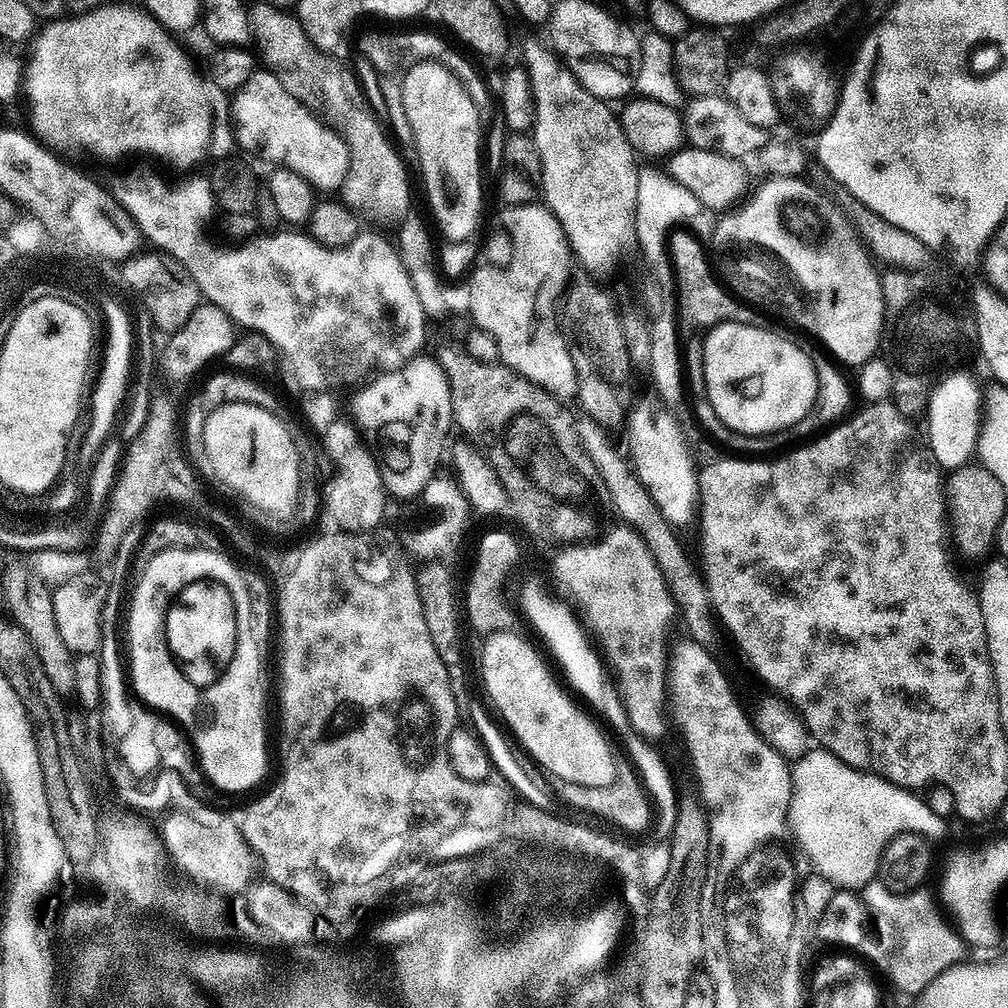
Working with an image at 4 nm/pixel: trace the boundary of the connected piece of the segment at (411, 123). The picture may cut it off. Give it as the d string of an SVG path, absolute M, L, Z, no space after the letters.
M423 60L421 64L414 64L405 74L402 102L406 128L412 131L412 140L416 143L416 156L420 159L420 172L424 175L424 192L428 195L432 216L444 235L443 239L458 243L475 237L476 227L480 224L480 211L484 208L484 188L480 185L482 125L470 94L466 94L462 82L458 82L458 78L449 68L432 60Z

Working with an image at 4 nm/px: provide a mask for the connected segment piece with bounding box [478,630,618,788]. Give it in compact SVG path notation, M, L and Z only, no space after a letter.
M519 631L489 632L483 639L479 679L484 679L484 688L488 691L491 707L510 722L510 730L526 746L533 761L543 769L549 777L557 776L560 780L572 784L576 788L606 787L613 784L618 773L616 760L612 757L612 748L606 737L600 733L600 728L564 693L565 685L552 677L550 669L544 665L542 657L536 653L536 648L528 640L519 636Z

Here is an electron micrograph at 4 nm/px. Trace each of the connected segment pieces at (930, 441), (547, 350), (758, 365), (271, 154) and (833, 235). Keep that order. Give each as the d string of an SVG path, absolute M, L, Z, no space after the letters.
M952 372L933 383L928 393L928 432L926 443L941 469L955 470L963 468L976 456L976 443L980 437L980 421L986 396L980 392L980 384L972 372Z
M543 203L513 204L503 210L505 212L502 228L503 231L508 232L512 243L510 262L505 271L492 270L483 274L473 271L467 277L466 283L470 290L472 311L475 312L471 323L475 327L486 330L488 334L493 335L494 342L498 342L499 363L513 368L520 376L525 376L538 387L545 388L554 397L575 397L576 371L572 353L562 335L561 325L560 328L556 325L558 305L565 295L566 285L570 280L568 266L574 260L568 247L568 239L564 236L564 231L556 215Z
M722 322L703 333L706 390L714 414L730 426L730 430L747 436L766 436L791 430L794 422L802 422L814 404L818 378L814 374L811 355L803 352L792 340L771 332L771 327L743 325L742 322Z
M258 70L250 74L244 85L236 89L230 103L232 125L236 129L236 143L241 149L261 152L266 159L273 160L271 162L273 165L283 166L302 174L302 178L306 178L306 182L310 182L317 193L332 194L342 188L351 160L347 141L335 127L329 127L317 113L312 112L298 98L291 95L273 72Z
M769 175L767 179L768 180L762 181L757 188L755 185L755 187L747 193L743 203L727 209L727 211L721 215L724 217L713 226L712 248L710 246L710 264L714 269L715 275L719 277L723 287L726 288L728 292L735 294L745 304L751 305L753 308L765 314L781 312L786 319L793 320L798 327L805 328L812 336L817 336L817 338L825 344L823 347L827 349L841 365L853 364L853 366L859 366L865 364L865 362L873 359L873 357L880 352L880 335L882 334L882 326L884 325L884 299L882 298L882 290L880 289L881 273L879 271L876 272L875 266L872 265L872 256L869 250L865 248L865 244L860 239L858 233L856 233L855 227L851 224L846 214L837 206L836 202L832 200L831 195L824 193L814 185L808 184L808 181L800 176Z

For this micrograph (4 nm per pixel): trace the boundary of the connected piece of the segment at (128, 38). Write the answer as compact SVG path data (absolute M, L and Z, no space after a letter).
M101 3L99 6L95 8L91 8L90 11L84 12L81 16L69 16L67 18L61 18L59 20L53 20L50 23L46 24L46 28L44 27L37 31L34 39L31 41L30 49L32 48L32 53L29 54L28 60L26 56L26 65L24 71L24 82L22 85L22 94L24 98L28 98L28 116L32 119L32 125L30 125L31 131L34 133L37 140L48 145L49 148L53 150L61 150L60 148L64 148L66 146L70 148L81 148L84 152L93 152L96 156L101 156L104 160L112 160L115 156L124 156L127 152L149 152L152 156L157 156L160 160L169 160L172 164L177 164L180 168L188 168L191 164L200 164L203 162L204 158L209 155L208 143L211 138L211 110L209 108L210 96L204 93L204 80L200 77L200 72L198 69L192 65L192 60L187 56L186 53L183 52L182 49L176 45L177 37L173 35L173 33L169 32L167 28L163 28L150 13L145 12L143 7L137 6L136 8L132 4L104 4Z

